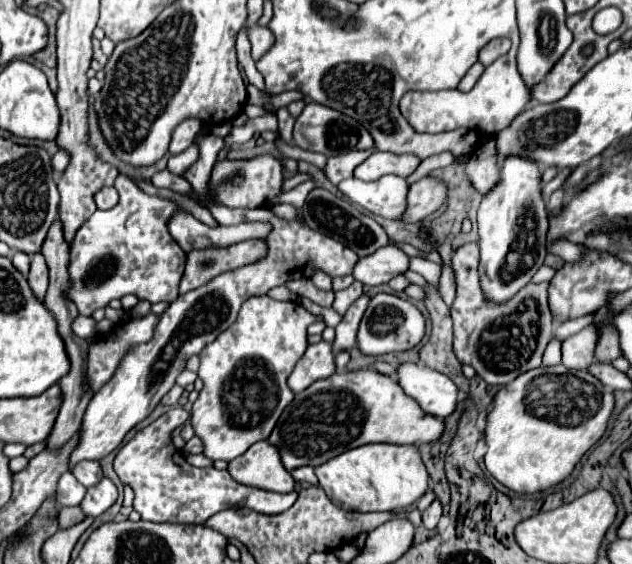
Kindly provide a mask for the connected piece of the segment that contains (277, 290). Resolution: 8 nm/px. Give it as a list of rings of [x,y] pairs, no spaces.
[[[273,287],[267,295],[273,299],[279,299],[279,301],[297,301],[297,295],[291,293],[287,287]]]

